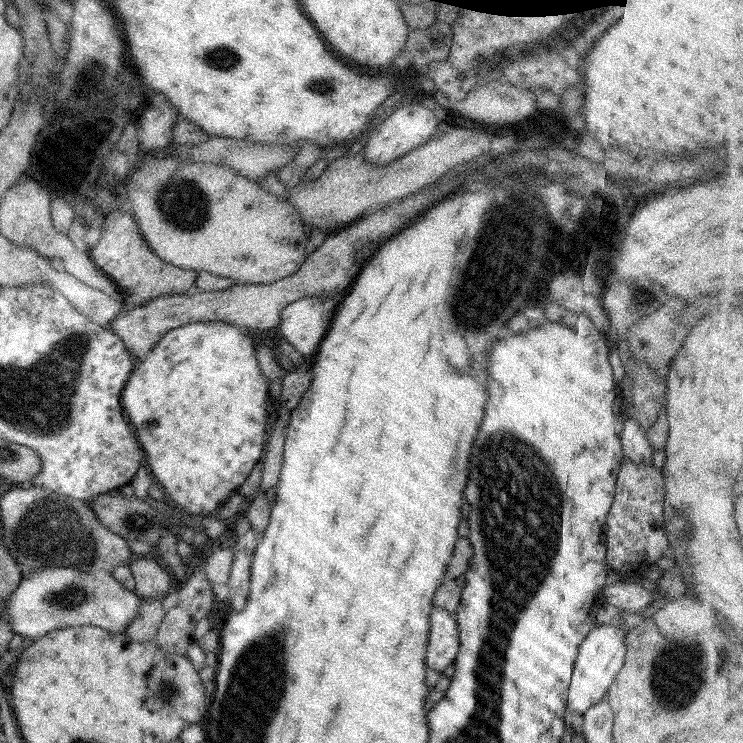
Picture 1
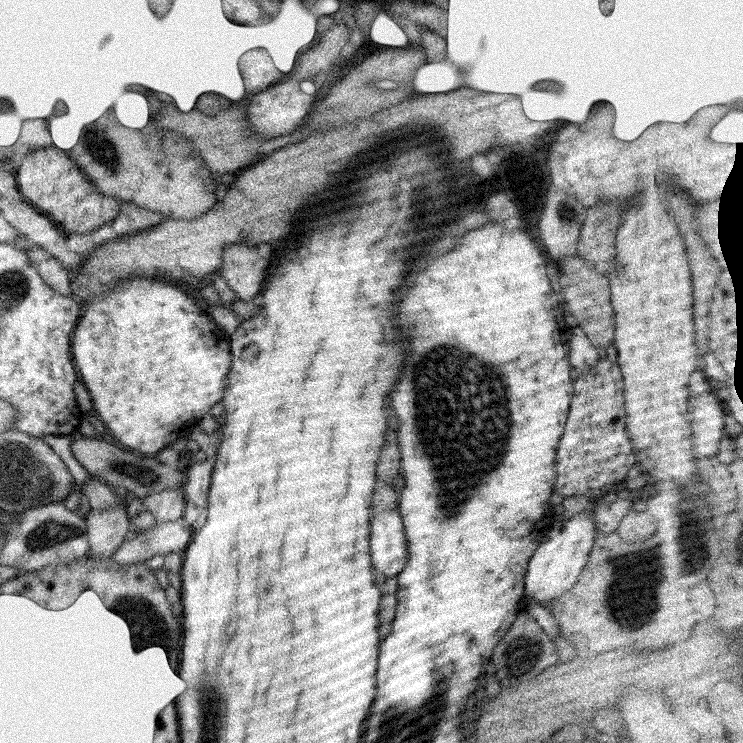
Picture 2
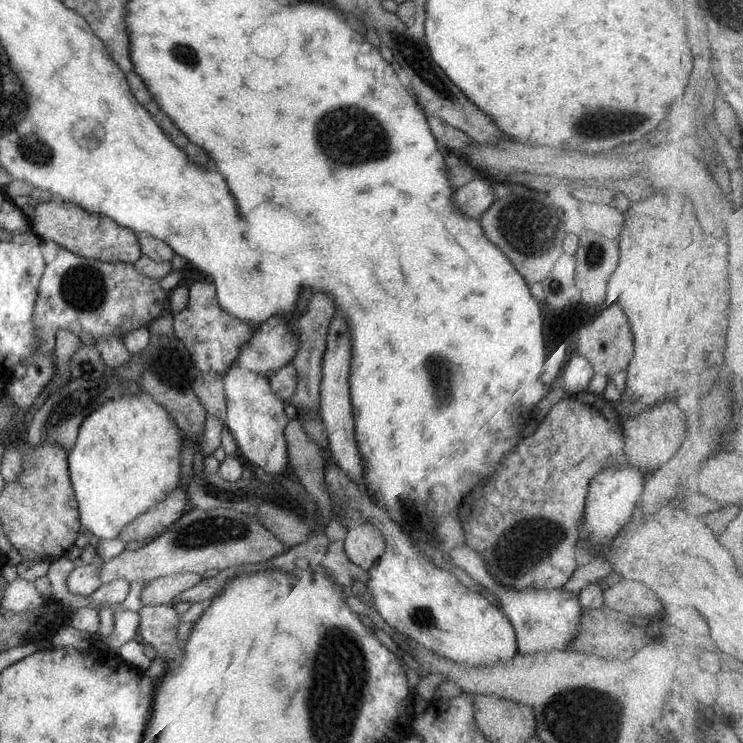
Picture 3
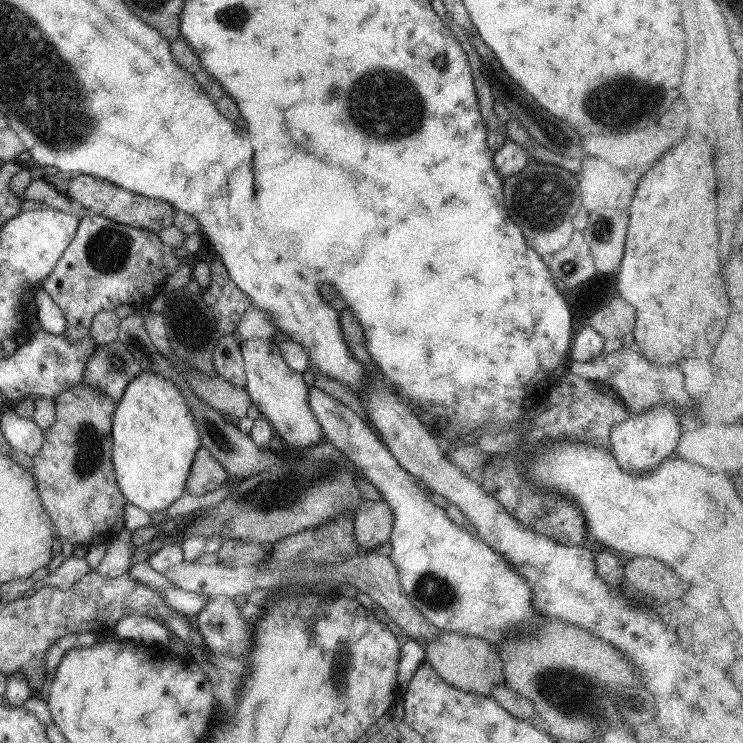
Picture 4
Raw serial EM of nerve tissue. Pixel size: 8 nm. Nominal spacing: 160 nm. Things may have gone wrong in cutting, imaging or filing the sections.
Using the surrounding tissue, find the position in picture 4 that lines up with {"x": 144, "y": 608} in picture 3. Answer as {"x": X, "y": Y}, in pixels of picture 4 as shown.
{"x": 199, "y": 587}

